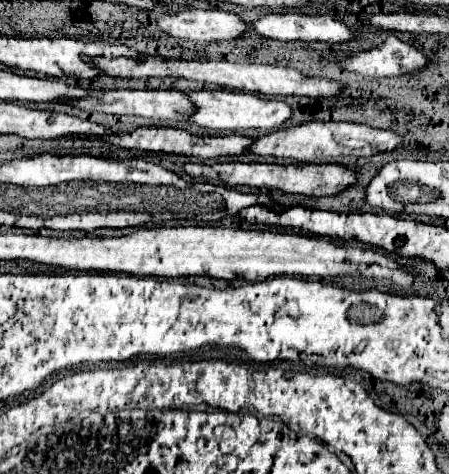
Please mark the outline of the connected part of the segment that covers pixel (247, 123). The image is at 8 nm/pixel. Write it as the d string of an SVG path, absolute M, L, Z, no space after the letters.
M215 89L215 91L185 91L185 95L191 99L195 105L195 115L189 117L189 123L195 123L199 127L215 129L215 131L237 131L237 129L261 129L261 131L271 131L279 127L285 119L291 117L291 107L283 101L275 99L261 99L251 93L243 91L225 91L225 89Z

